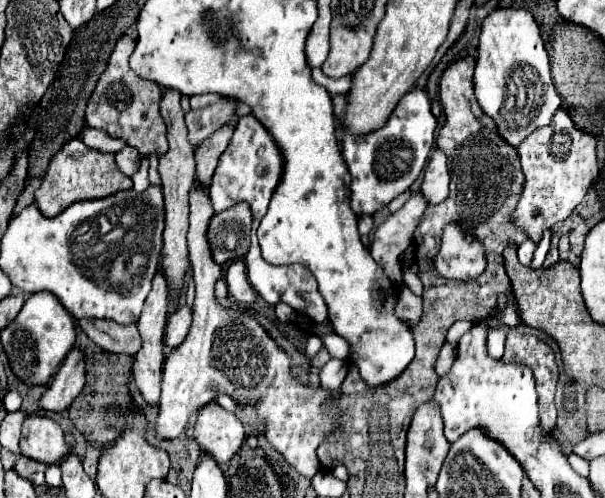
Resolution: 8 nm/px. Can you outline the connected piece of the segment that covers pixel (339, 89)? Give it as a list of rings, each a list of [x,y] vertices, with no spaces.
[[[317,67],[317,69],[313,69],[313,81],[319,83],[319,85],[323,85],[323,87],[331,93],[331,97],[333,97],[335,93],[345,93],[345,91],[349,91],[349,85],[351,85],[351,81],[353,81],[353,75],[345,75],[343,79],[331,79],[329,75],[323,75],[321,69]]]

